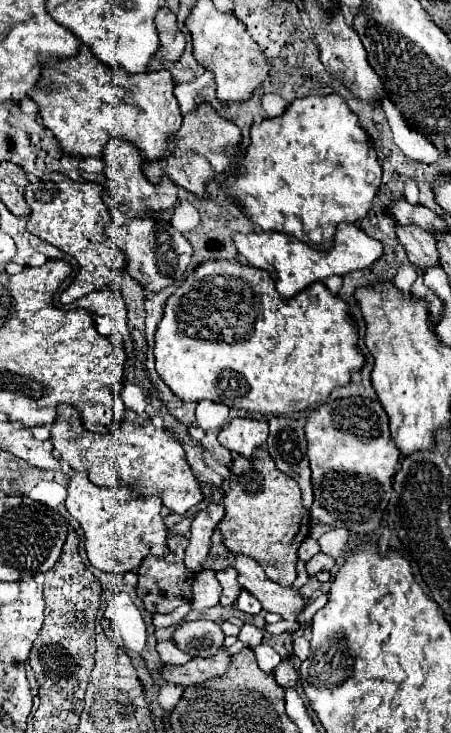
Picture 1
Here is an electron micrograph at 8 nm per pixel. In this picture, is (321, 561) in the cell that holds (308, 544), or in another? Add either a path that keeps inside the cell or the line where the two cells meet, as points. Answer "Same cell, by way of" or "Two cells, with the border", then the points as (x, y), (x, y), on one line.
Two cells, with the border (306, 562), (308, 562), (309, 559), (312, 559), (316, 554), (318, 554), (318, 552), (321, 551)

